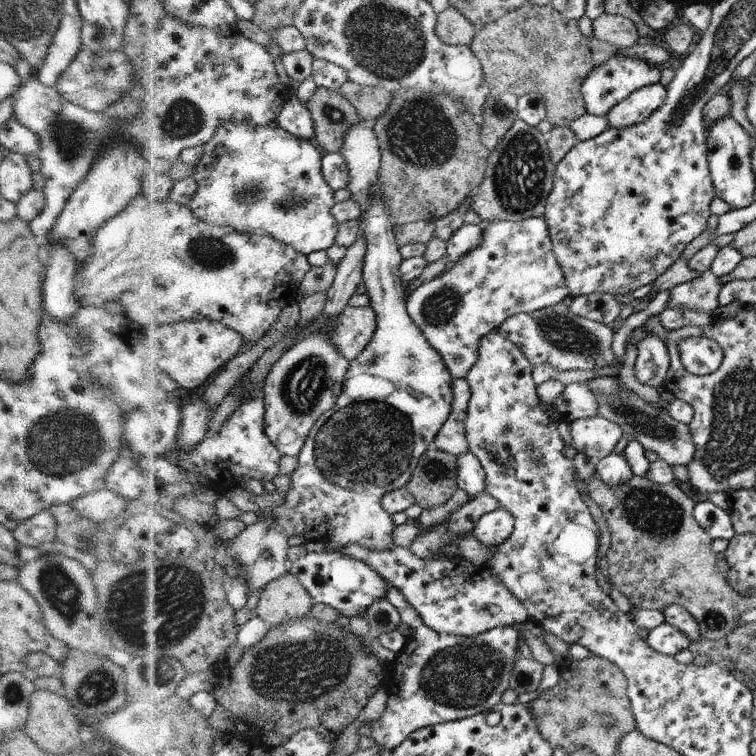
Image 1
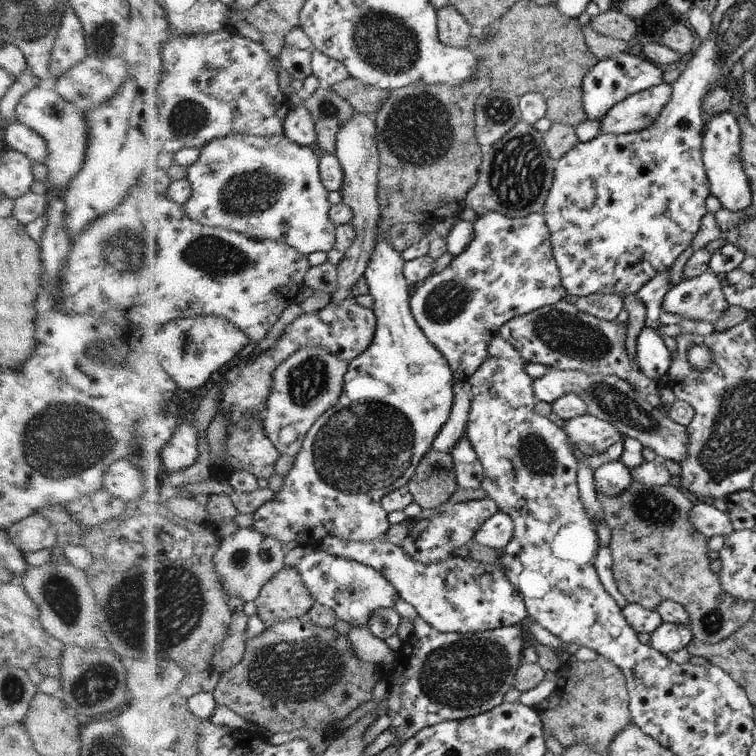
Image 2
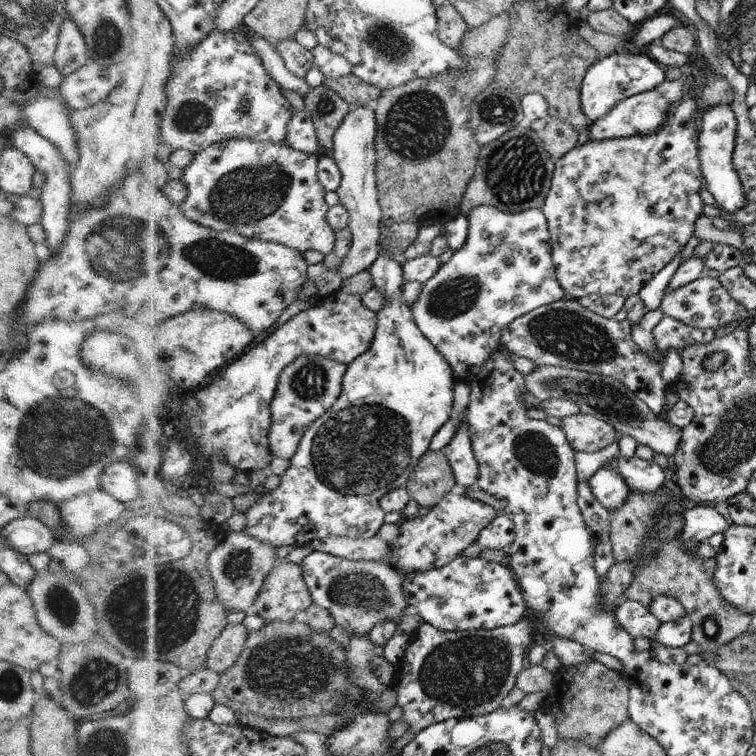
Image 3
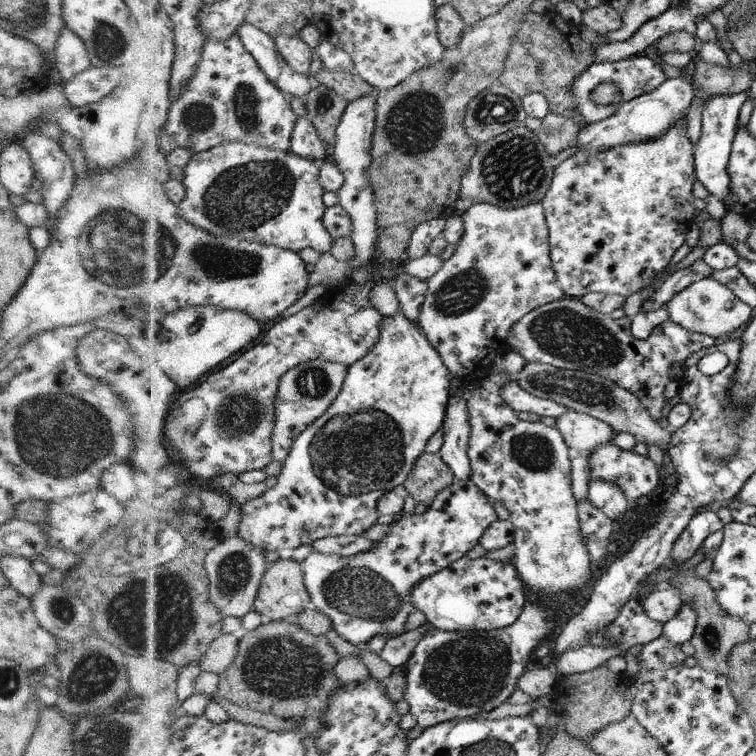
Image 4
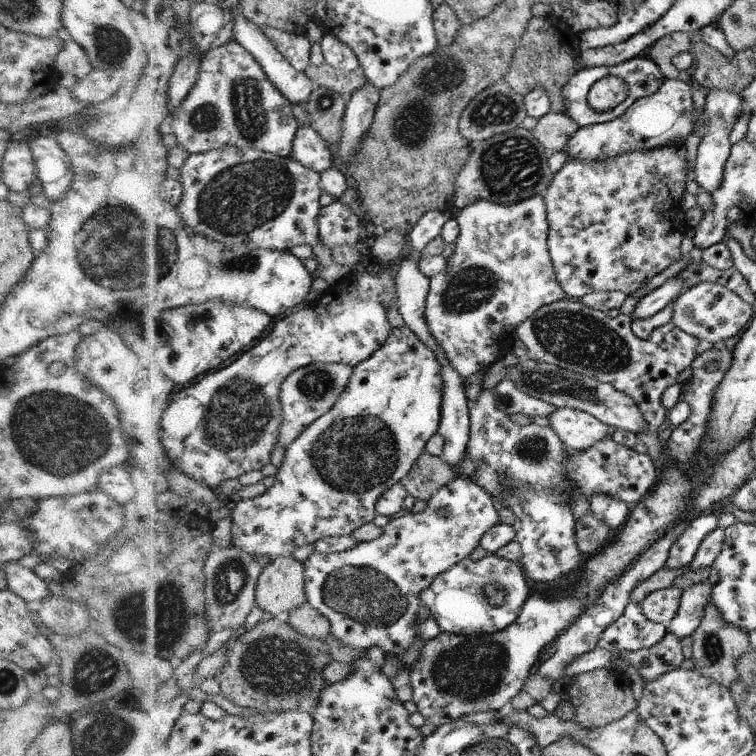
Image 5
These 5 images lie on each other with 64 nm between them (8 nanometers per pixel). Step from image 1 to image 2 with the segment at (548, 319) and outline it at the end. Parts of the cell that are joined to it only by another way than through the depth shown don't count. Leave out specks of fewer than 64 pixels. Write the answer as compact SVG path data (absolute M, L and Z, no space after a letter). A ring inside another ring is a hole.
M573 299L559 300L528 314L510 319L500 330L526 363L544 364L560 370L577 370L595 375L614 375L625 380L638 394L641 394L654 408L660 406L656 380L643 373L637 358L630 358L626 351L627 324L599 319L590 313L583 313L575 306Z

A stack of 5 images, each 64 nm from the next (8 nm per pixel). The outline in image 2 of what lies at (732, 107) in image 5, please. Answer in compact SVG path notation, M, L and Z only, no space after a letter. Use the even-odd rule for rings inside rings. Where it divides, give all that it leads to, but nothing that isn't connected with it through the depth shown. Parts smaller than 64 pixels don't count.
M730 110L707 118L705 136L701 144L705 171L708 173L709 189L721 202L721 206L730 212L744 211L752 202L753 191L749 177L742 168L741 161L741 126L738 115Z

